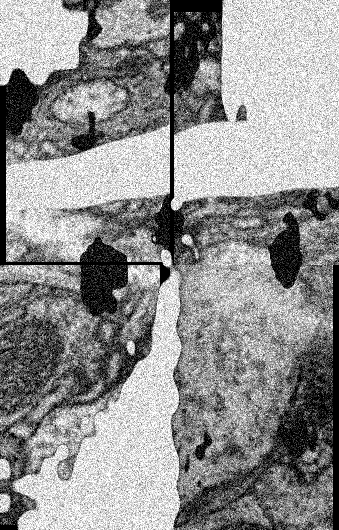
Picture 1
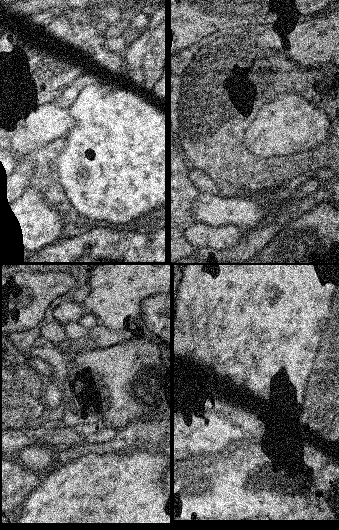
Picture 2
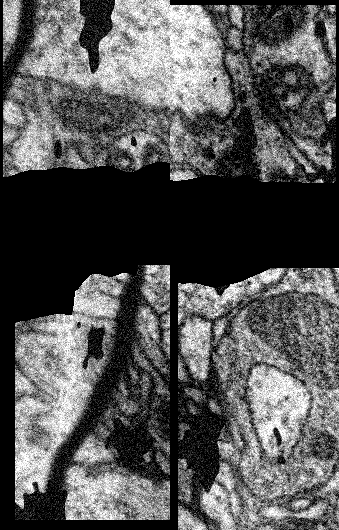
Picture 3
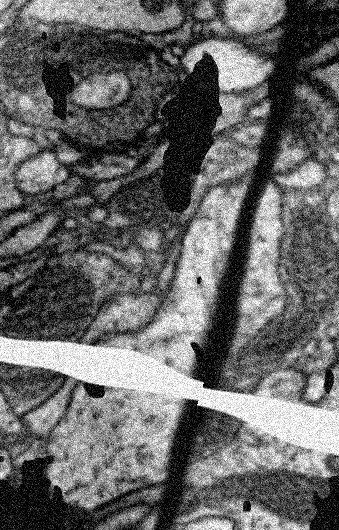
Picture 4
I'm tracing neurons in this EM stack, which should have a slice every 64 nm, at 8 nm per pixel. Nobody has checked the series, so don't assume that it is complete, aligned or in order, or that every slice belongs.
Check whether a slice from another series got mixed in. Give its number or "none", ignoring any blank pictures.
none

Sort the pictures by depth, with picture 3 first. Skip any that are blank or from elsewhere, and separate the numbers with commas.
3, 2, 1, 4

